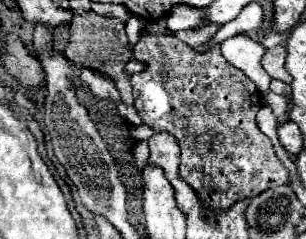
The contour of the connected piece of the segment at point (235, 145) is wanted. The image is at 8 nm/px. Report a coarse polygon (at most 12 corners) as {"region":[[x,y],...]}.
{"region":[[172,35],[132,51],[134,107],[212,209],[290,183],[256,85]]}

